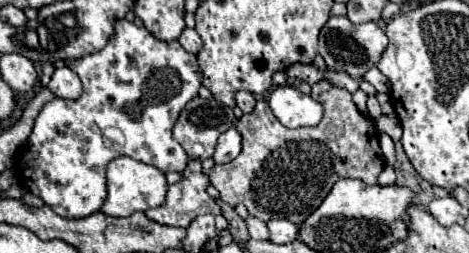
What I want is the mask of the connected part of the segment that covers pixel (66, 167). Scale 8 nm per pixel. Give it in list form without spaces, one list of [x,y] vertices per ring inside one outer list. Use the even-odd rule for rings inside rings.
[[[121,19],[115,23],[115,33],[101,51],[77,59],[67,59],[65,63],[79,75],[83,83],[83,95],[77,101],[53,99],[39,111],[33,133],[23,149],[23,169],[21,157],[17,169],[19,179],[23,175],[23,185],[33,195],[41,197],[45,205],[49,205],[57,215],[79,219],[101,209],[107,195],[105,167],[113,157],[127,155],[141,159],[143,163],[149,163],[163,173],[185,169],[189,155],[185,155],[185,149],[173,139],[173,125],[181,109],[193,97],[197,97],[201,87],[201,69],[195,55],[187,53],[179,41],[159,41],[145,27],[137,27],[135,23]]]

